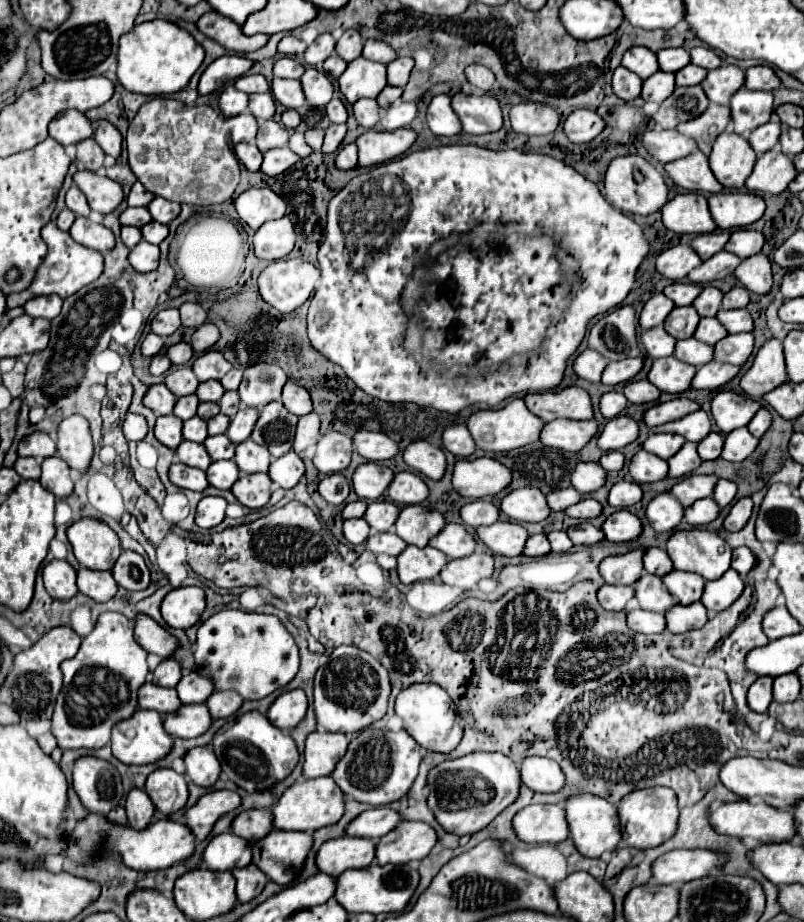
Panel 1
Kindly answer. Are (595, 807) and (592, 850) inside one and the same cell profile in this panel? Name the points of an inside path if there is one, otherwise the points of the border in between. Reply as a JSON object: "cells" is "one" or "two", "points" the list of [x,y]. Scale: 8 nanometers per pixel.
{"cells":"one","points":[[593,829]]}

